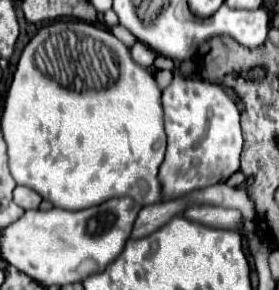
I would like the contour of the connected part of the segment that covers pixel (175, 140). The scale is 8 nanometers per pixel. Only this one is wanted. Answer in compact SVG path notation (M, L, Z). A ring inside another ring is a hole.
M175 75L161 99L167 131L167 153L159 167L163 195L173 199L211 185L227 183L227 179L239 171L243 131L239 109L225 89L199 77Z

